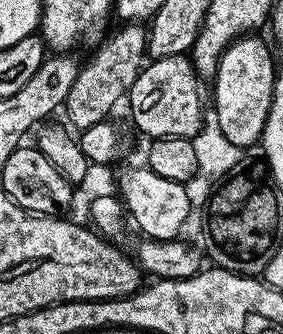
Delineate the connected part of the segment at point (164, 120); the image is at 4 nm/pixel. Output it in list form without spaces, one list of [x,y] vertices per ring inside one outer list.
[[[188,55],[163,57],[162,60],[146,63],[127,93],[134,126],[148,138],[197,138],[205,120],[201,87],[203,81]]]

